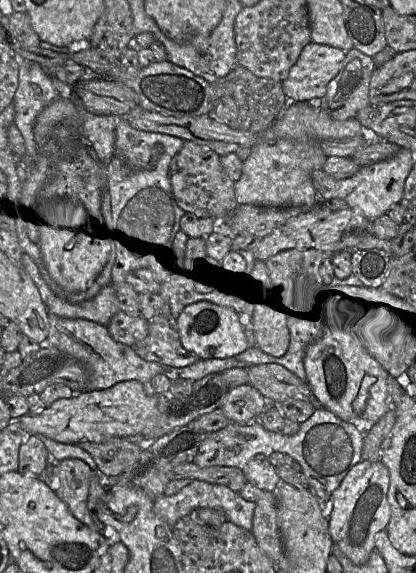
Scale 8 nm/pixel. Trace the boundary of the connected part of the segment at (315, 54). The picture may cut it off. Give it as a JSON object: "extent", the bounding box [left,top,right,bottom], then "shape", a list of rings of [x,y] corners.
{"extent":[282,41,345,102],"shape":[[[311,41],[303,48],[287,78],[282,81],[283,93],[290,102],[320,100],[326,94],[329,82],[338,74],[345,55],[342,49]]]}

